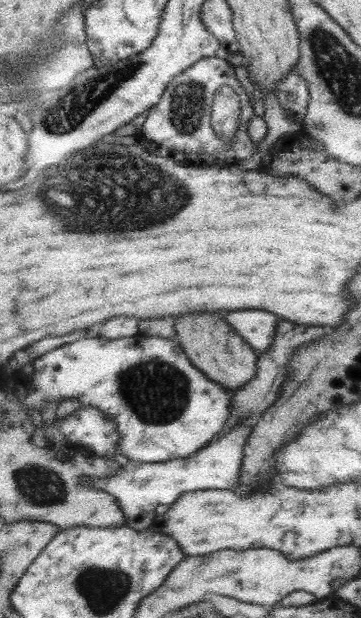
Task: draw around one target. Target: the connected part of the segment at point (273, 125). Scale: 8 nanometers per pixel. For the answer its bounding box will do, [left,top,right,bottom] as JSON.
[241,96,302,169]

